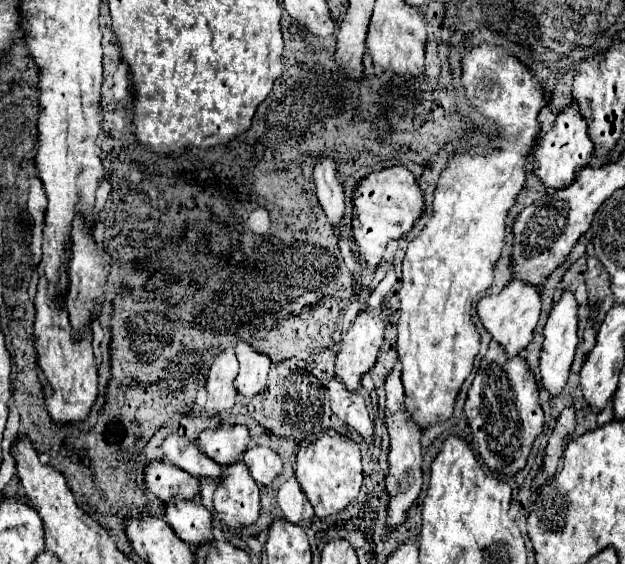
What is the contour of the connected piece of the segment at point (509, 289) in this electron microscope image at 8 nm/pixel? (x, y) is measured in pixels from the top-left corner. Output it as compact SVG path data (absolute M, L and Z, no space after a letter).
M512 280L500 294L482 298L476 306L476 312L480 316L482 326L492 336L492 340L498 342L508 356L516 356L532 342L532 332L540 316L540 294L526 282Z

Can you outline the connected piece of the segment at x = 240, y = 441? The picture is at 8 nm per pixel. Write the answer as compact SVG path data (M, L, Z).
M222 424L214 430L204 430L196 440L200 450L220 466L236 464L242 460L242 452L250 448L250 436L246 426Z

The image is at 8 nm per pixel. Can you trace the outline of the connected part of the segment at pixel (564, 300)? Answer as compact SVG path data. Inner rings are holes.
M564 292L562 298L554 304L550 318L544 328L544 344L540 352L540 388L548 390L550 396L558 396L566 386L568 372L574 360L574 352L578 346L578 302L572 292Z

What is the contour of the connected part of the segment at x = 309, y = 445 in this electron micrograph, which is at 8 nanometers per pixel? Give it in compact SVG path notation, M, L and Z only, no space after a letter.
M322 434L314 442L300 442L300 452L296 454L296 480L308 496L318 518L328 518L342 512L362 488L362 462L358 444L350 438L328 434Z

